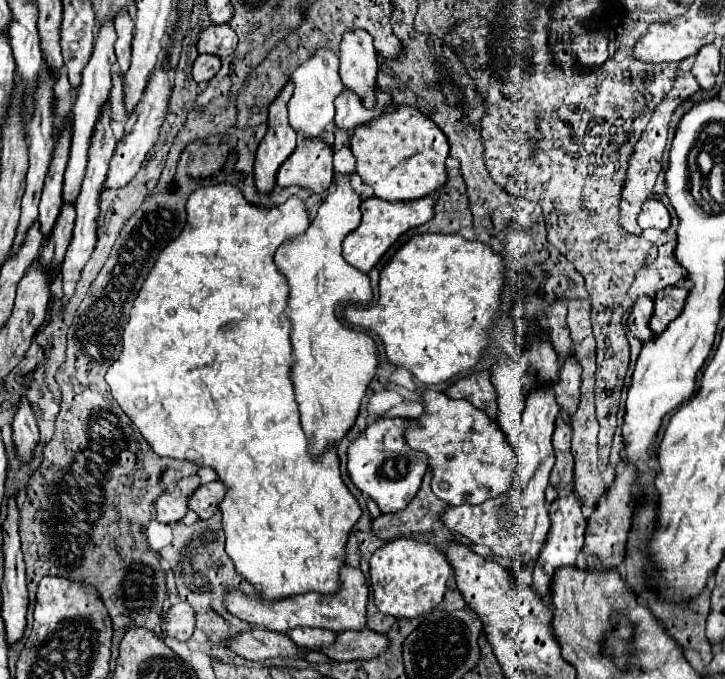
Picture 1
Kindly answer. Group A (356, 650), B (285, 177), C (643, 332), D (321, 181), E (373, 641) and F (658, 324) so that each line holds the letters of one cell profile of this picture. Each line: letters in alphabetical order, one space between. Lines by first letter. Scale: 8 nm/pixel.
A E
B D
C
F

